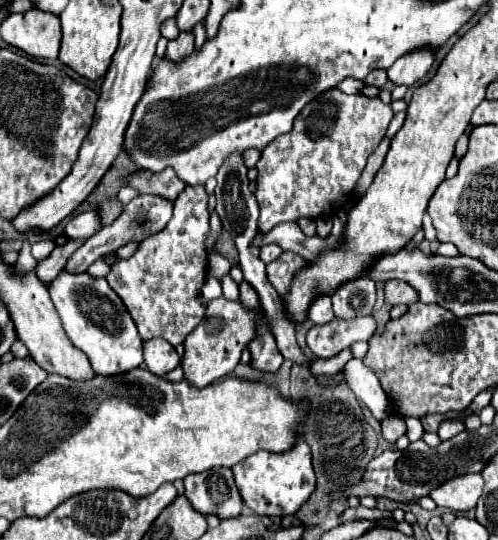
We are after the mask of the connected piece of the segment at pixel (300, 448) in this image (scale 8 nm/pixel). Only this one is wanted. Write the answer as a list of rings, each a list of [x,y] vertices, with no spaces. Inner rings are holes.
[[[295,436],[295,444],[287,452],[255,452],[237,466],[231,468],[235,484],[241,492],[245,506],[257,516],[289,516],[299,510],[299,506],[315,490],[315,470],[311,464],[311,448],[305,436]]]

